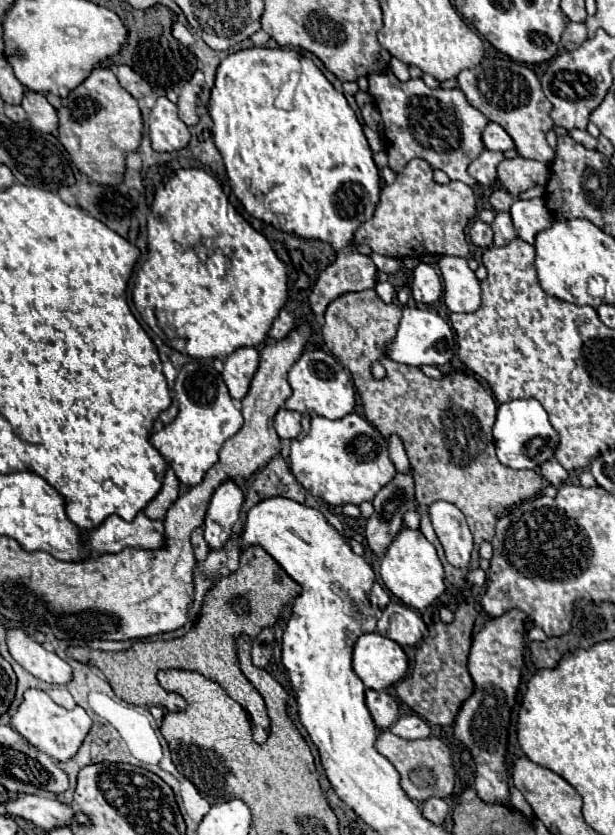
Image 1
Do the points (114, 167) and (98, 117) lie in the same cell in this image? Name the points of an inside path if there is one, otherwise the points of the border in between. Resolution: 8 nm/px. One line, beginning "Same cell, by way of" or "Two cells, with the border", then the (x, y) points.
Same cell, by way of (105, 145)

